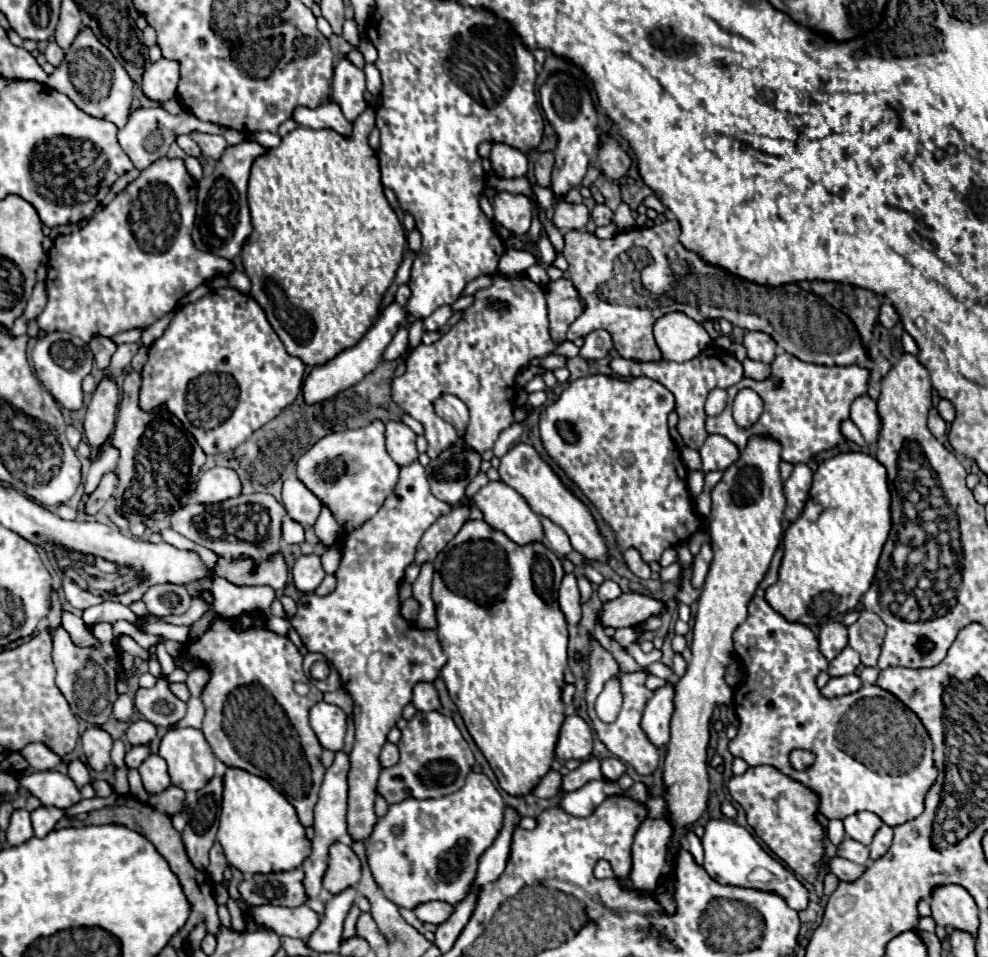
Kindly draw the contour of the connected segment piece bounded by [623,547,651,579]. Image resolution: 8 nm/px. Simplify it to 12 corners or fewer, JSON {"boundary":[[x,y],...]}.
{"boundary":[[637,549],[625,551],[627,567],[641,579],[651,577],[649,565]]}

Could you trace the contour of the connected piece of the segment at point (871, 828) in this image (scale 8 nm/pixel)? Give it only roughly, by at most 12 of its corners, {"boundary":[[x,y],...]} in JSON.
{"boundary":[[859,811],[843,819],[847,835],[869,845],[883,821]]}

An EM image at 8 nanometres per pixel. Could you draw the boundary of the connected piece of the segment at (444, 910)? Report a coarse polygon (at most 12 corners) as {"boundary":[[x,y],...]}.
{"boundary":[[441,901],[423,903],[415,909],[419,921],[441,925],[453,907]]}

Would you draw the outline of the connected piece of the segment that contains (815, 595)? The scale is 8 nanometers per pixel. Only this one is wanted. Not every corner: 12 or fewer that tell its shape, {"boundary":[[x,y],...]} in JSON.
{"boundary":[[823,461],[785,531],[767,603],[807,627],[871,585],[891,529],[887,471]]}

